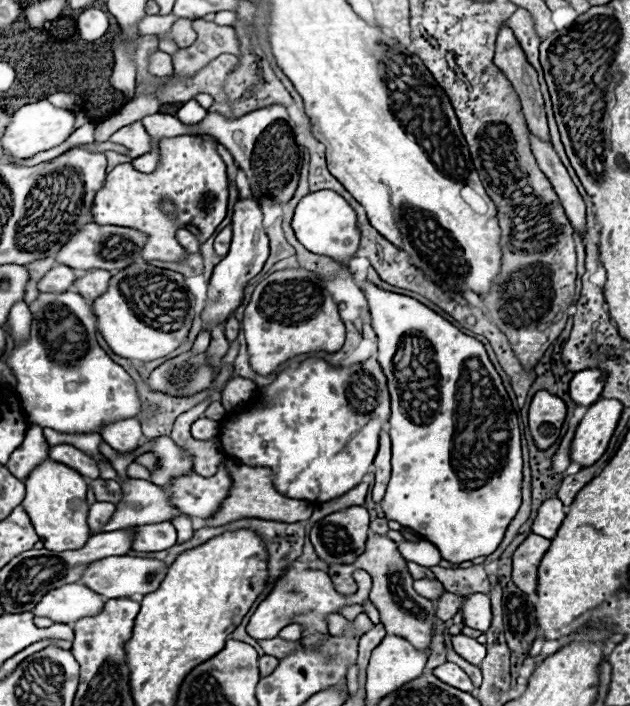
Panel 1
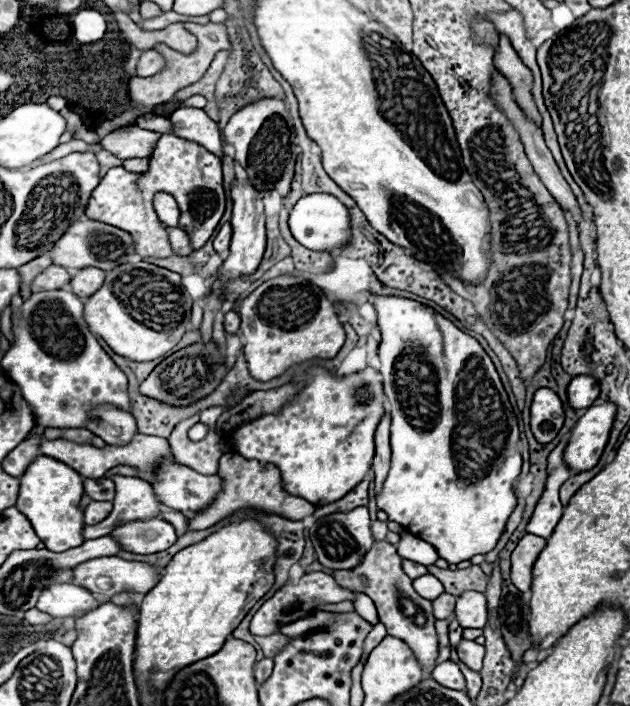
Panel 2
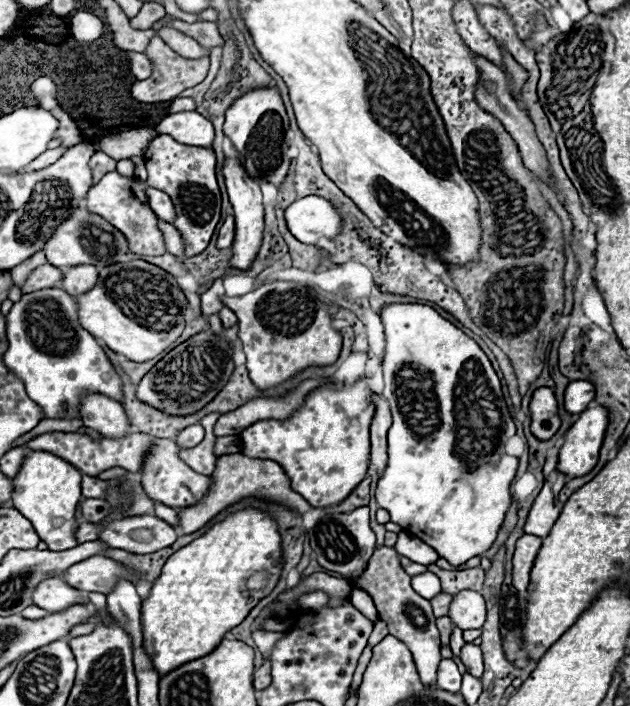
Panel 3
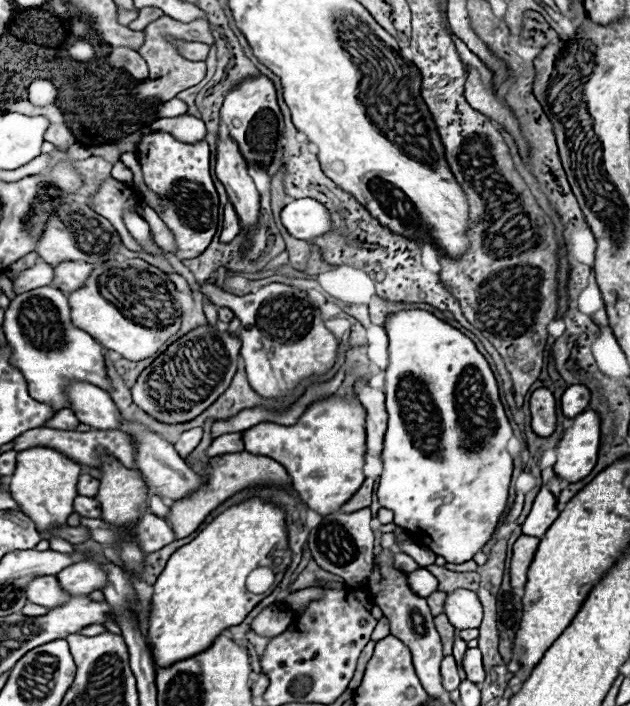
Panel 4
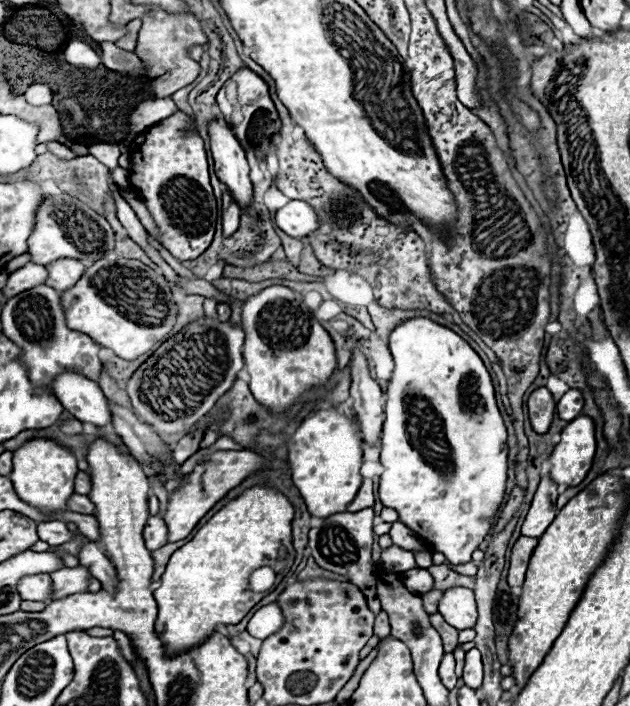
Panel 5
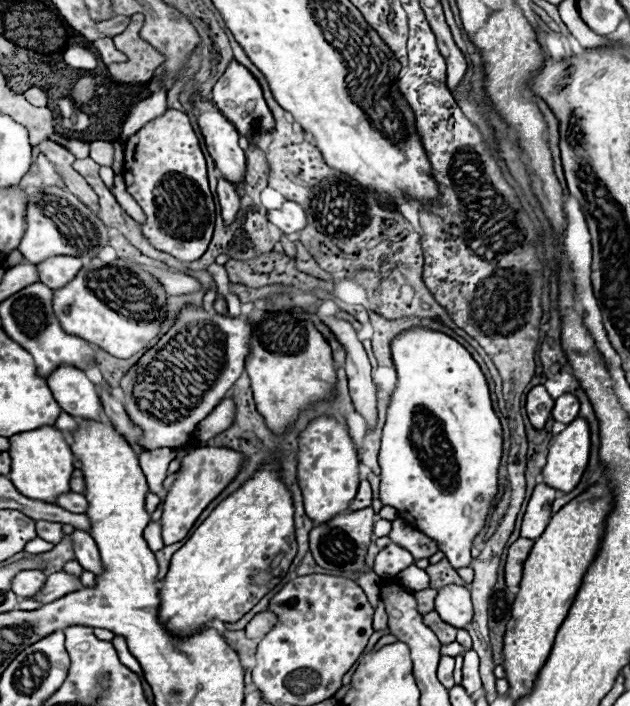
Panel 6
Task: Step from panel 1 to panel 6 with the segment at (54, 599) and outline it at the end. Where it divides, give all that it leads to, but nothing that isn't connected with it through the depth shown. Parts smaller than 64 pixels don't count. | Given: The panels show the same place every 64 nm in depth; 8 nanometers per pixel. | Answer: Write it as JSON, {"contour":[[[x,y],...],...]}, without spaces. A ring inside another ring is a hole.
{"contour":[[[24,570],[18,572],[12,578],[12,592],[16,592],[16,596],[20,598],[30,598],[34,594],[38,594],[38,590],[44,586],[46,576],[40,570]]]}

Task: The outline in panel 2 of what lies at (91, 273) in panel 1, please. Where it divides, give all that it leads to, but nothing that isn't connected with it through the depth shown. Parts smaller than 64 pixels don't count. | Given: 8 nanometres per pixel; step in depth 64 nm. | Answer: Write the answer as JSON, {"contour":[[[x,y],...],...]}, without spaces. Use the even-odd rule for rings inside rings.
{"contour":[[[80,268],[72,274],[68,290],[72,290],[80,300],[86,300],[104,282],[104,270],[100,268]]]}

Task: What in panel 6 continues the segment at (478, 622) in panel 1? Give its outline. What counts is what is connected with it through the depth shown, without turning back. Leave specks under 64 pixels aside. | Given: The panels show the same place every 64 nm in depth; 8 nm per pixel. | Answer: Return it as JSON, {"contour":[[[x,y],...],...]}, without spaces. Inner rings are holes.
{"contour":[[[452,584],[442,586],[434,600],[434,610],[444,622],[462,628],[466,622],[472,620],[472,600],[468,588]]]}

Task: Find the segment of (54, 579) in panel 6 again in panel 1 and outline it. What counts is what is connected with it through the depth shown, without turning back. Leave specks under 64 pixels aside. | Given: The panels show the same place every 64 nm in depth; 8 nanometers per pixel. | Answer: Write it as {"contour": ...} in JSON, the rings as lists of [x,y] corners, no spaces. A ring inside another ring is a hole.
{"contour":[[[108,556],[104,560],[96,560],[86,566],[84,576],[80,578],[80,584],[92,588],[106,600],[110,598],[124,598],[124,596],[134,596],[134,594],[148,594],[154,592],[164,576],[168,572],[168,564],[160,560],[148,560],[148,558],[132,558],[132,556]]]}

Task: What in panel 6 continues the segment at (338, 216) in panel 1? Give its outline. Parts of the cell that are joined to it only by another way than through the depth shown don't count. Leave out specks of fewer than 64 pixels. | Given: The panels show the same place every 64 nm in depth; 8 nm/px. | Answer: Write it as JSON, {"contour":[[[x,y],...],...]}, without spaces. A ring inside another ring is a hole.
{"contour":[[[284,202],[282,208],[278,210],[268,210],[266,212],[268,220],[278,226],[284,234],[294,234],[298,230],[302,230],[306,226],[306,214],[300,206],[296,206],[294,202]]]}

